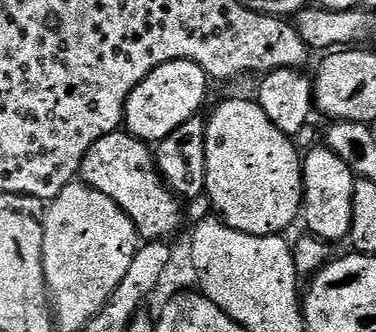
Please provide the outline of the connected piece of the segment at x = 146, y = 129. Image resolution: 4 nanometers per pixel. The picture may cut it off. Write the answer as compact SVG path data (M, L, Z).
M174 58L158 66L134 89L126 101L125 129L141 142L157 144L176 132L180 124L192 120L206 102L208 75L195 62Z

